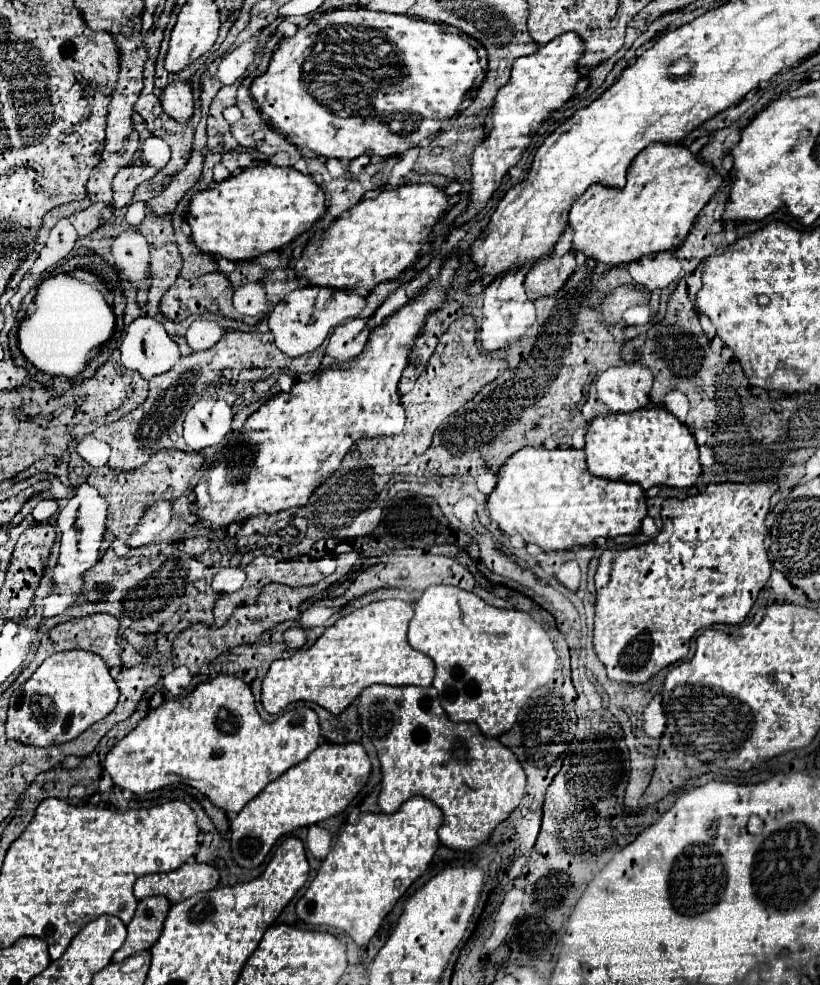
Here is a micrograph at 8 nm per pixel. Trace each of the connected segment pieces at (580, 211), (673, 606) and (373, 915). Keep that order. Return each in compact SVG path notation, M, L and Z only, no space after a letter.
M654 142L642 150L628 168L628 182L620 188L610 188L602 184L592 184L572 206L568 224L574 228L572 250L582 250L586 258L594 258L596 262L618 266L638 260L640 256L656 254L662 250L672 250L684 242L688 236L698 212L708 204L708 200L716 194L722 184L722 176L708 162L698 158L682 144L666 144Z
M708 484L698 496L686 500L666 498L662 504L662 532L650 542L626 550L604 550L596 570L594 648L606 672L616 682L642 684L662 668L688 654L690 638L712 624L740 624L748 616L758 592L770 578L770 558L764 546L770 498L778 484Z
M412 796L394 814L362 812L354 824L346 824L344 832L336 838L336 844L332 846L330 854L324 858L306 894L298 900L296 904L298 918L304 920L306 924L314 924L314 926L324 924L324 926L334 926L338 930L344 930L346 934L352 936L352 940L358 946L368 944L368 940L378 932L386 914L398 902L398 898L428 868L440 844L436 834L440 824L442 824L442 810L422 796Z

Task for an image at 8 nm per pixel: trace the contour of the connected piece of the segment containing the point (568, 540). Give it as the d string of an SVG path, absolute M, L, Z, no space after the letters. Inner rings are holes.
M526 446L514 452L498 472L498 484L488 496L490 518L498 528L510 536L520 534L526 544L538 544L542 550L570 550L572 546L588 546L598 536L614 538L622 534L634 534L642 518L646 516L646 496L644 490L634 482L624 480L606 480L596 478L588 472L584 450L576 448L554 448L546 450L544 446L532 448Z

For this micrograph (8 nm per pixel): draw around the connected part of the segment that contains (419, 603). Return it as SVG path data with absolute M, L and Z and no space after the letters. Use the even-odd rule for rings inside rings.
M430 586L414 602L414 618L408 628L408 642L414 650L424 652L436 664L432 686L438 690L442 708L452 722L476 722L486 736L500 736L510 730L522 704L530 694L546 684L556 670L556 650L550 636L528 612L504 610L486 604L480 596L456 586Z

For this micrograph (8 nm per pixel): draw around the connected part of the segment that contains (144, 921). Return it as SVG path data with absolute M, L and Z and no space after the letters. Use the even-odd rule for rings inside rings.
M152 896L138 902L136 914L128 924L128 938L124 946L112 956L112 962L122 962L134 952L150 950L162 932L164 918L168 914L170 902L164 896Z

